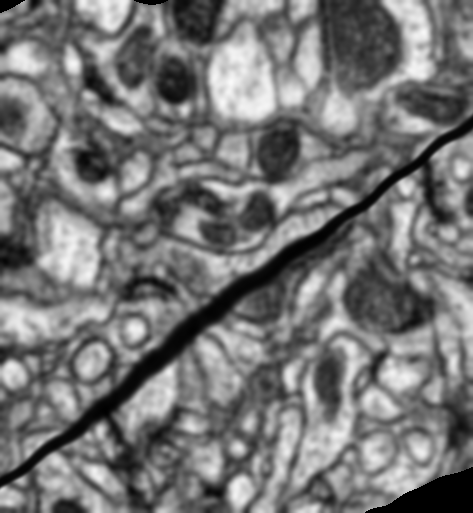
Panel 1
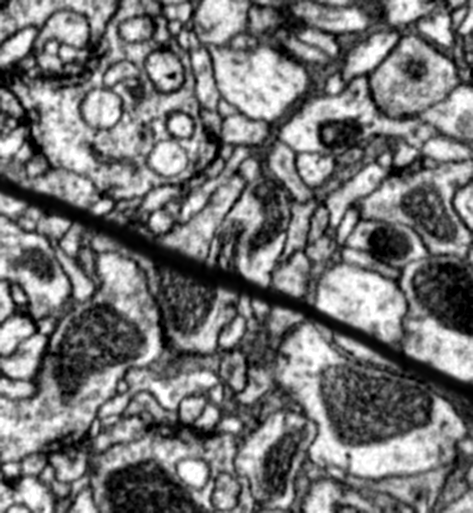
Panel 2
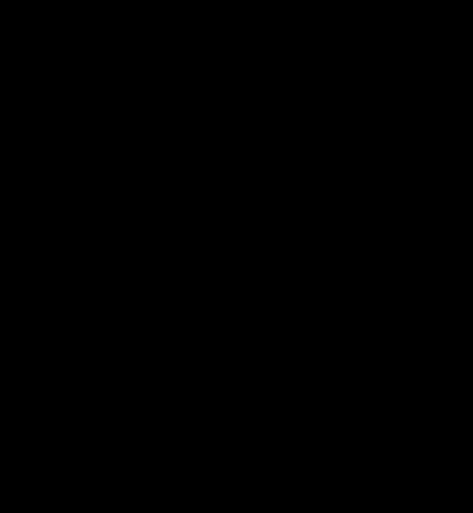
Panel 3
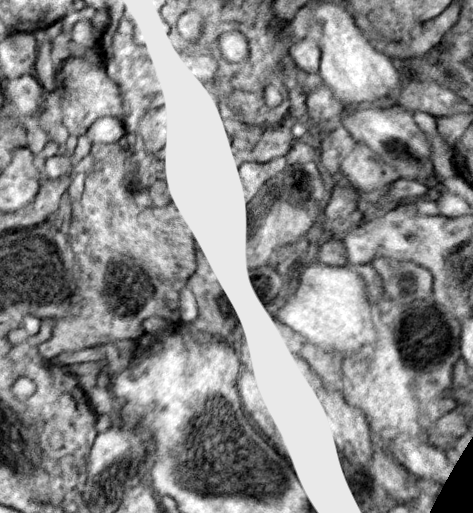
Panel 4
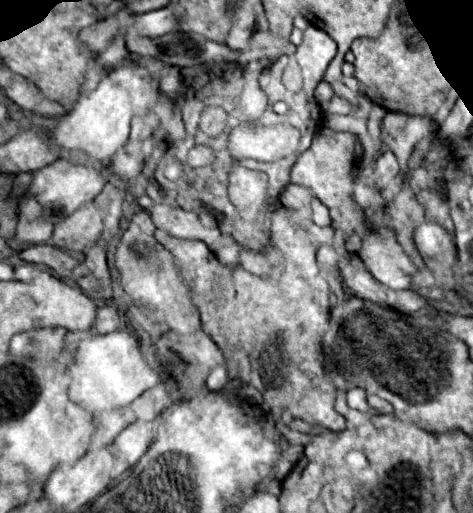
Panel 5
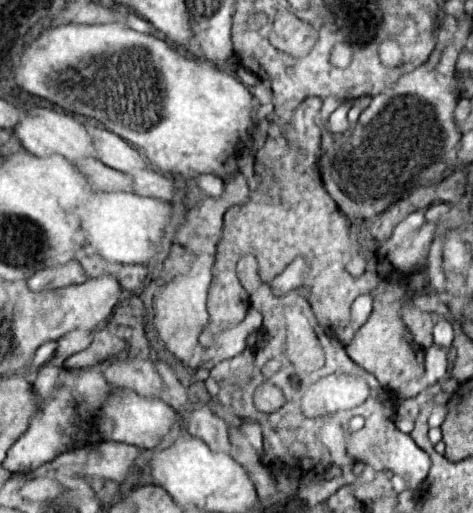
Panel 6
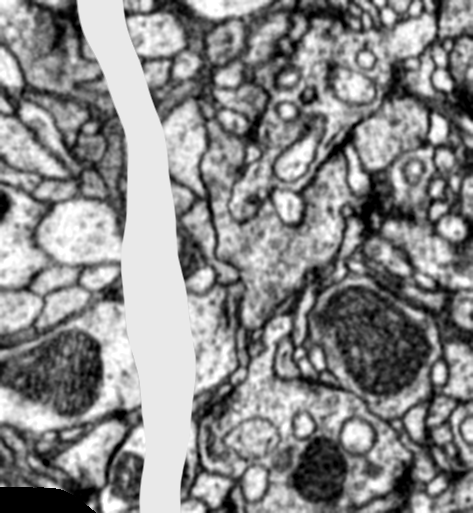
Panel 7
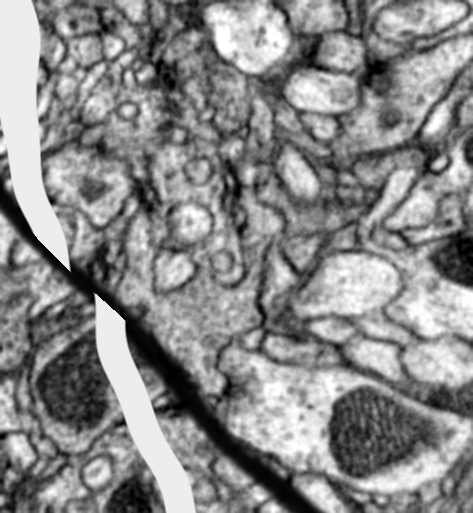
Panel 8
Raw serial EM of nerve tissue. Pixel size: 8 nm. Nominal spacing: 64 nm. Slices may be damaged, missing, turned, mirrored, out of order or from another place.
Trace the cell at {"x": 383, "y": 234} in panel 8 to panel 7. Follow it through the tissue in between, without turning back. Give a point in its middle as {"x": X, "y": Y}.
{"x": 50, "y": 191}

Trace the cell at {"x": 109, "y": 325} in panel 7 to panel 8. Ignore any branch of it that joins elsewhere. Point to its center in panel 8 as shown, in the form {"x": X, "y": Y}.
{"x": 332, "y": 421}

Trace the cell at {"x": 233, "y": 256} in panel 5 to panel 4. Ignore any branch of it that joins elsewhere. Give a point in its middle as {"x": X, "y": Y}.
{"x": 161, "y": 193}

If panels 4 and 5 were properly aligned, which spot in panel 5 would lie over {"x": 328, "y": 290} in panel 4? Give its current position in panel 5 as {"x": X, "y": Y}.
{"x": 103, "y": 360}

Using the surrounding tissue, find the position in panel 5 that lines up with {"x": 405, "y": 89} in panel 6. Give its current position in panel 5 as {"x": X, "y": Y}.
{"x": 430, "y": 408}

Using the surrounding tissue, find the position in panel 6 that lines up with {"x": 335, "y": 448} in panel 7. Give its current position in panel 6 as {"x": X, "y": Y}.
{"x": 375, "y": 36}

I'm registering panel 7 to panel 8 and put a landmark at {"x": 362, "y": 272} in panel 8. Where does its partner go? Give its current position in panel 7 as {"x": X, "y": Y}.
{"x": 82, "y": 219}

